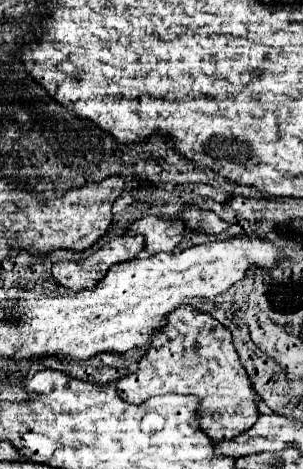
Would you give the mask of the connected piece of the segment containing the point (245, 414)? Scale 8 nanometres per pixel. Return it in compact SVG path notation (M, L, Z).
M180 306L178 310L172 310L172 314L168 314L164 326L160 330L156 330L150 338L150 346L148 352L132 366L130 374L120 378L116 382L116 392L120 394L122 400L130 402L130 404L142 404L152 396L158 394L194 394L198 396L198 416L200 416L200 428L212 438L212 440L230 440L236 438L236 434L242 434L244 430L252 428L254 422L258 420L258 408L254 402L254 390L252 384L248 382L248 374L234 350L232 344L232 336L228 332L228 328L224 328L216 318L212 318L206 312L200 312L192 306Z

